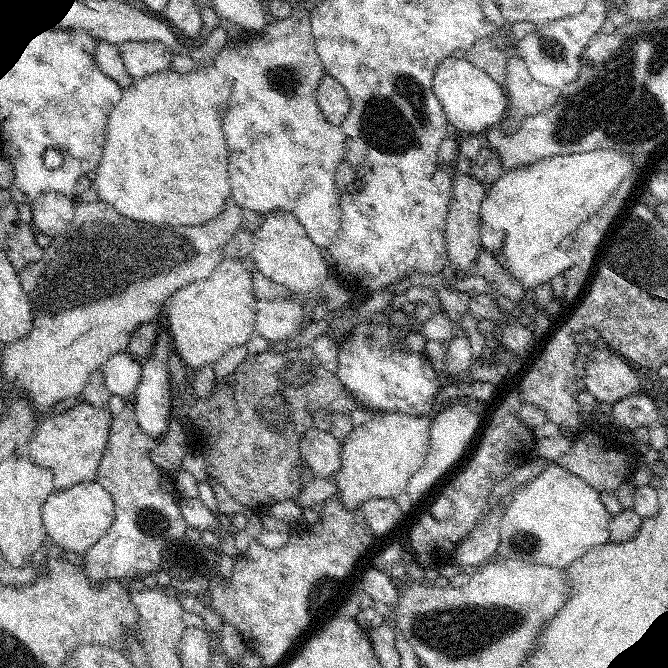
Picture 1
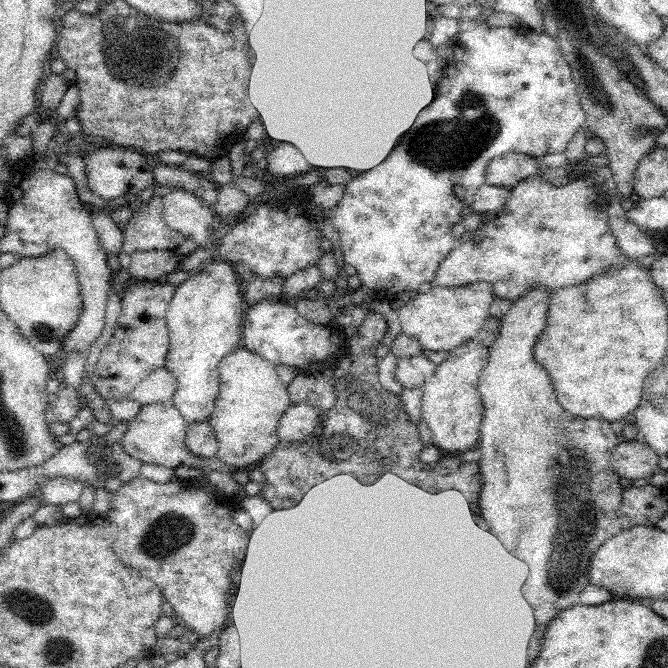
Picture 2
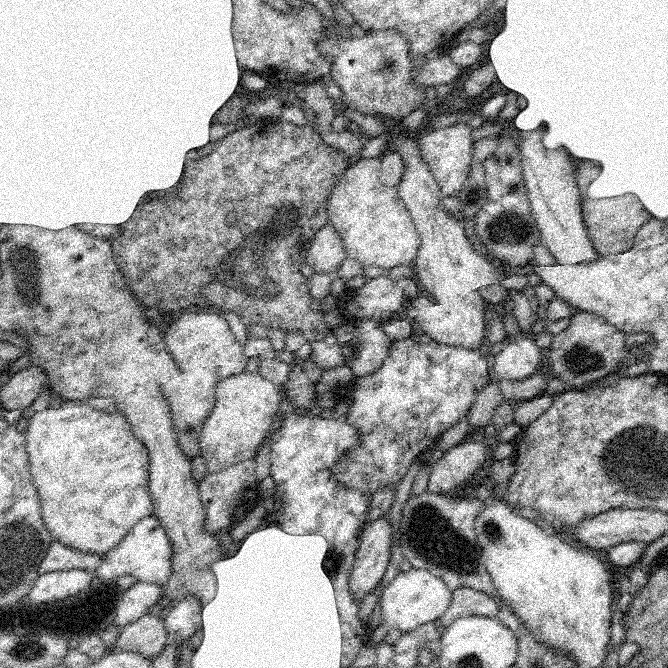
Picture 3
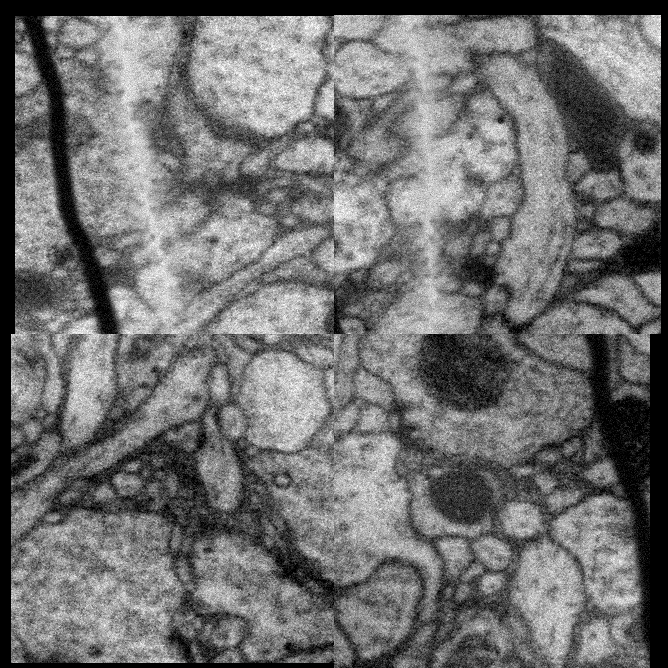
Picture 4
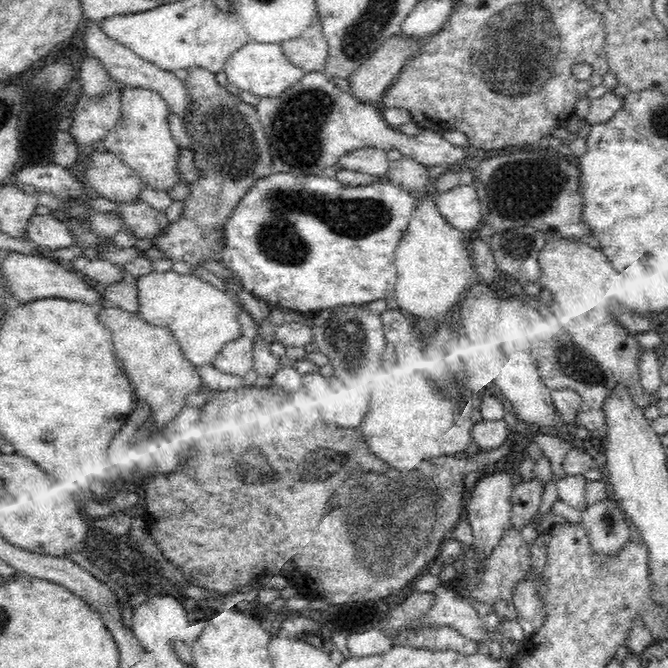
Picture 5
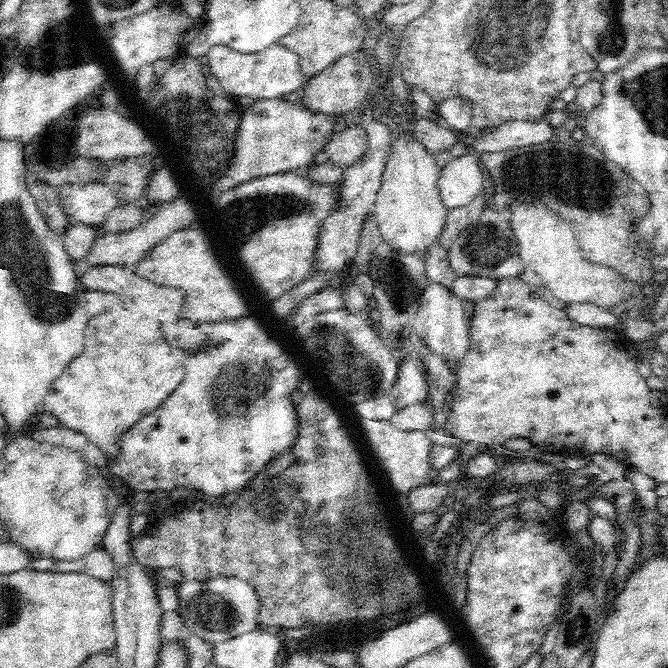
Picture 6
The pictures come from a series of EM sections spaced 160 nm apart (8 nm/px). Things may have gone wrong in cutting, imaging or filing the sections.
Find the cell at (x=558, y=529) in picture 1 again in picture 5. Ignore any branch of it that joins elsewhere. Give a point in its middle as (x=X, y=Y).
(x=586, y=291)

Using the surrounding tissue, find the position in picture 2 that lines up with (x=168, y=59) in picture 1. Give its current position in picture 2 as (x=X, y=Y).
(x=665, y=270)

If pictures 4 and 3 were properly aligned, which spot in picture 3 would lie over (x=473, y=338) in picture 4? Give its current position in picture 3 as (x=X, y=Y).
(x=655, y=497)

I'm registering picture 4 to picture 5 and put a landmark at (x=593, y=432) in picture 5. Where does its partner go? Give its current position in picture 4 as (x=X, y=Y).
(x=118, y=425)

